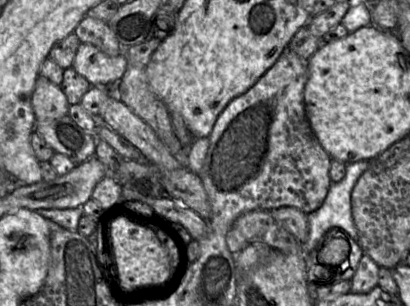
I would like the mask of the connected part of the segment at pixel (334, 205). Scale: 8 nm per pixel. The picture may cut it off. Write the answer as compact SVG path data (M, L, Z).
M359 161L346 165L346 176L338 183L332 183L328 191L327 197L324 203L316 211L308 214L309 222L309 234L306 242L303 244L304 253L311 256L311 253L315 251L316 261L319 266L323 266L318 261L319 249L317 246L323 238L323 236L332 229L341 229L351 236L352 239L358 241L358 230L354 223L352 207L351 207L351 194L353 188L358 181L359 177L365 170L369 168L371 161Z

